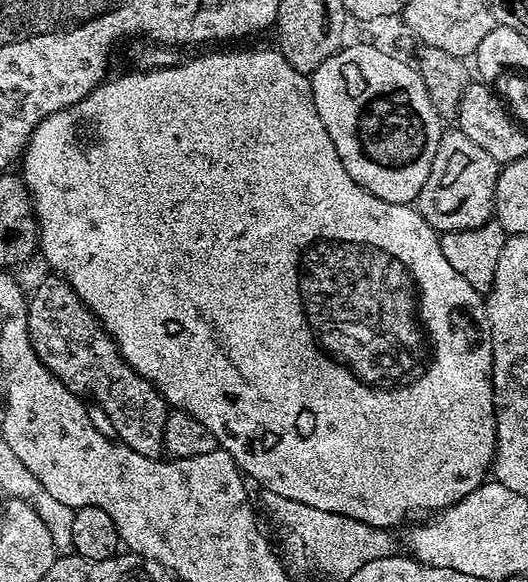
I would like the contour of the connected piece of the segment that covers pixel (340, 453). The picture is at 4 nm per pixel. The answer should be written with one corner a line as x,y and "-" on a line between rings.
243,48
243,49
241,49
241,50
240,50
240,52
211,52
211,51
215,51
215,50
207,50
207,51
204,51
204,52
207,52
207,53
205,53
205,54
204,54
204,56
195,56
195,57
193,57
193,58
192,58
192,60
187,60
187,61
185,61
185,62
184,62
184,64
182,64
182,62
176,62
176,63
174,63
174,64
171,64
171,65
170,65
170,66
169,66
169,67
168,67
168,68
149,68
149,69
146,69
146,70
138,70
138,71
139,71
139,72
127,72
127,73
125,73
125,74
124,74
124,76
119,76
119,77
117,77
117,78
116,78
116,80
111,80
111,79
112,79
112,78
107,78
107,79
104,79
104,81
103,81
103,83
101,83
101,84
99,84
99,85
98,85
98,86
96,86
96,87
95,87
95,89
93,89
93,90
92,90
92,91
91,91
91,93
90,93
90,94
88,94
88,96
86,96
86,97
85,97
85,98
81,98
81,102
77,102
77,103
76,103
76,104
74,104
74,105
73,105
73,106
69,106
69,107
68,107
68,108
63,108
63,109
61,109
61,110
60,110
60,111
59,111
59,112
53,112
53,113
51,113
51,114
49,114
49,115
48,115
48,116
47,116
47,118
46,118
46,120
42,120
42,121
41,121
41,122
40,122
40,124
38,124
38,126
37,126
37,127
36,127
36,128
35,128
35,129
34,129
34,130
33,130
33,134
32,134
32,135
31,135
31,141
29,141
29,142
28,142
28,143
27,143
27,149
26,149
26,150
24,150
24,151
23,151
23,155
22,155
22,157
21,157
21,165
22,165
22,164
23,164
23,172
22,172
22,171
21,171
21,179
22,179
22,182
23,182
23,184
24,184
24,186
25,186
25,187
27,187
27,192
28,192
28,193
29,193
29,195
31,195
31,207
32,207
32,209
33,209
33,211
34,211
34,213
35,213
35,220
36,220
36,222
38,222
38,224
39,224
39,252
40,252
40,253
41,253
41,256
44,256
44,258
45,258
45,259
47,259
47,264
48,264
48,266
49,266
49,267
51,267
51,268
48,268
48,269
50,269
50,271
51,271
51,272
52,272
52,273
54,273
54,275
56,275
56,276
62,276
62,277
63,277
63,279
65,279
65,280
67,280
67,281
68,281
68,282
69,282
69,286
73,286
73,290
74,290
74,291
75,291
75,292
76,292
76,293
77,293
77,294
78,294
78,296
79,296
79,297
80,297
80,298
81,298
81,302
85,302
85,306
86,306
86,307
87,307
87,308
88,308
88,310
89,310
89,311
90,311
90,312
91,312
91,313
93,313
93,315
94,315
94,316
96,316
96,318
98,318
98,320
100,320
100,322
101,322
101,323
103,323
103,329
105,329
105,331
106,331
106,332
108,332
108,333
109,333
109,335
110,335
110,336
111,336
111,337
112,337
112,338
114,338
114,339
115,339
115,345
116,345
116,346
117,346
117,347
119,347
119,353
120,353
120,354
121,354
121,355
122,355
122,356
123,356
123,357
124,357
124,358
125,358
125,362
129,362
129,366
133,366
133,370
137,370
137,374
141,374
141,378
145,378
145,379
146,379
146,380
147,380
147,381
148,381
148,382
149,382
149,383
150,383
150,384
152,384
152,385
153,385
153,387
155,387
155,389
156,389
156,390
158,390
158,392
160,392
160,394
161,394
161,395
163,395
163,396
164,396
164,397
165,397
165,399
166,399
166,400
167,400
167,402
168,402
168,405
170,405
170,407
171,407
171,408
172,408
172,409
175,409
175,410
178,410
178,411
180,411
180,412
188,412
188,413
189,413
189,414
190,414
190,415
191,415
191,416
192,416
192,417
193,417
193,418
195,418
195,419
196,419
196,420
197,420
197,422
201,422
201,424
202,424
202,425
203,425
203,426
205,426
205,428
206,428
206,429
207,429
207,430
209,430
209,432
210,432
210,434
213,434
213,437
214,437
214,438
216,438
216,442
217,442
217,444
218,444
218,447
220,447
220,448
222,448
222,449
223,449
223,451
225,451
225,452
227,452
227,453
229,453
229,455
230,455
230,456
231,456
231,457
232,457
232,458
234,458
234,459
235,459
235,465
237,465
237,467
239,467
239,470
240,470
240,472
242,472
242,473
243,473
243,475
244,475
244,477
247,477
247,478
250,478
250,479
251,479
251,480
252,480
252,481
254,481
254,480
253,480
253,479
255,479
255,480
256,480
256,482
257,482
257,483
259,483
259,484
260,484
260,486
261,486
261,487
260,487
260,489
263,489
263,490
266,490
266,491
269,491
269,492
272,492
272,493
273,493
273,494
281,494
281,498
293,498
293,502
305,502
305,506
314,506
314,508
316,508
316,509
317,509
317,510
329,510
329,511
330,511
330,512
332,512
332,513
333,513
333,514
345,514
345,518
357,518
357,519
358,519
358,520
360,520
360,521
361,521
361,522
365,522
365,523
366,523
366,524
368,524
368,525
369,525
369,526
373,526
373,527
374,527
374,528
385,528
385,529
388,529
388,530
395,530
395,527
397,527
397,526
398,526
398,524
399,524
399,523
401,523
401,522
402,522
402,520
403,520
403,519
405,519
405,518
406,518
406,516
411,516
411,515
413,515
413,514
414,514
414,512
423,512
423,513
422,513
422,514
434,514
434,513
437,513
437,512
439,512
439,511
440,511
440,510
442,510
442,509
443,509
443,508
448,508
448,507
449,507
449,506
453,506
453,505
454,505
454,504
456,504
456,503
457,503
457,502
461,502
461,498
465,498
465,494
473,494
473,490
477,490
477,489
478,489
478,488
480,488
480,486
482,486
482,485
483,485
483,483
484,483
484,482
485,482
485,481
486,481
486,480
487,480
487,479
488,479
488,476
489,476
489,473
490,473
490,472
491,472
491,471
492,471
492,468
493,468
493,461
494,461
494,458
495,458
495,403
494,403
494,402
493,402
493,382
492,382
492,381
491,381
491,375
492,375
492,374
493,374
493,338
492,338
492,337
491,337
491,327
490,327
490,326
489,326
489,318
488,318
488,317
487,317
487,305
486,305
486,303
485,303
485,300
484,300
484,297
483,297
483,296
482,296
482,295
481,295
481,293
479,293
479,292
478,292
478,291
477,291
477,290
473,290
473,286
469,286
469,282
465,282
465,278
461,278
461,274
457,274
457,270
453,270
453,266
449,266
449,261
447,261
447,259
446,259
446,258
445,258
445,254
441,254
441,242
440,242
440,241
439,241
439,238
440,238
440,233
438,233
438,232
436,232
436,231
435,231
435,229
433,229
433,228
431,228
431,227
430,227
430,226
429,226
429,222
425,222
425,218
421,218
421,214
420,214
420,213
419,213
419,212
418,212
418,210
416,210
416,209
415,209
415,208
414,208
414,207
412,207
412,205
411,205
411,204
390,204
390,203
389,203
389,202
385,202
385,201
384,201
384,200
382,200
382,199
381,199
381,198
377,198
377,197
376,197
376,196
375,196
375,195
374,195
374,194
373,194
373,193
371,193
371,192
370,192
370,191
369,191
369,190
365,190
365,189
364,189
364,188
363,188
363,187
362,187
362,186
360,186
360,184
358,184
358,183
357,183
357,181
355,181
355,179
353,179
353,178
352,178
352,176
351,176
351,175
350,175
350,174
349,174
349,173
347,173
347,171
346,171
346,170
345,170
345,166
344,166
344,165
343,165
343,163
342,163
342,162
341,162
341,158
340,158
340,157
339,157
339,155
338,155
338,154
337,154
337,146
333,146
333,138
329,138
329,130
325,130
325,122
321,122
321,114
317,114
317,106
316,106
316,105
315,105
315,103
314,103
314,102
313,102
313,90
312,90
312,89
311,89
311,82
310,82
310,79
308,79
308,77
307,77
307,76
306,76
306,75
304,75
304,73
301,73
301,72
298,72
298,71
297,71
297,70
293,70
293,66
289,66
289,65
288,65
288,64
287,64
287,63
286,63
286,62
285,62
285,58
284,58
284,57
283,57
283,55
281,55
281,53
280,53
280,52
278,52
278,51
277,51
277,50
272,50
272,49
271,49
271,52
270,52
270,50
269,50
269,49
267,49
267,48

